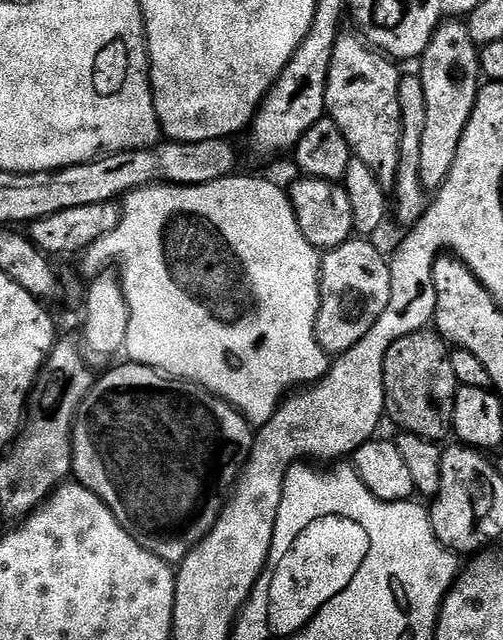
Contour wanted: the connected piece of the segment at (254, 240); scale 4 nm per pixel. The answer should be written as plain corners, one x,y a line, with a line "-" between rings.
236,173
226,179
209,181
196,187
177,187
170,183
157,183
149,187
138,187
121,199
121,218
113,232
115,239
115,255
123,266
121,270
121,286
127,304
131,310
129,333
125,355
132,363
140,363
143,367
154,367
160,373
166,373
176,380
190,379
198,385
224,399
232,407
236,407
252,425
262,425
273,417
273,413
283,402
285,393
304,385
316,383
327,373
329,356
325,348
315,340
315,322
319,312
319,264
320,252
315,250
309,241
305,241
305,233
301,233
301,225
297,225
295,210
291,204
291,196
275,183
267,179
254,179
251,175

